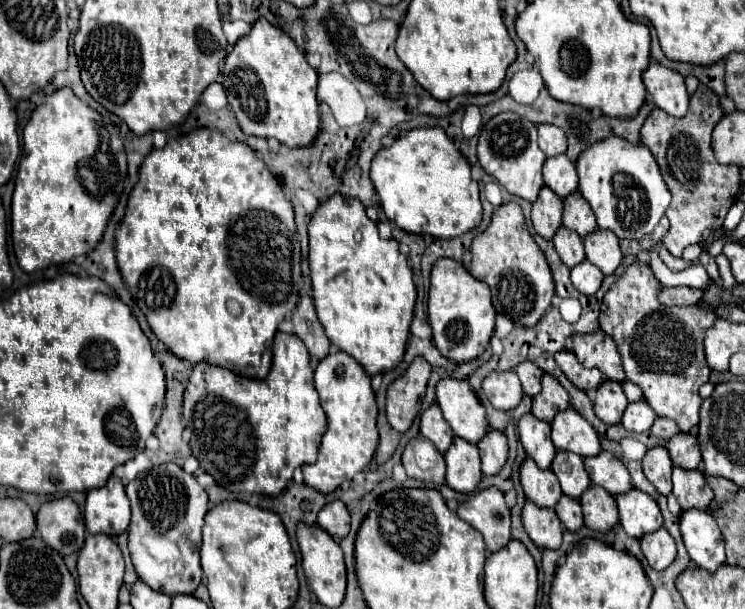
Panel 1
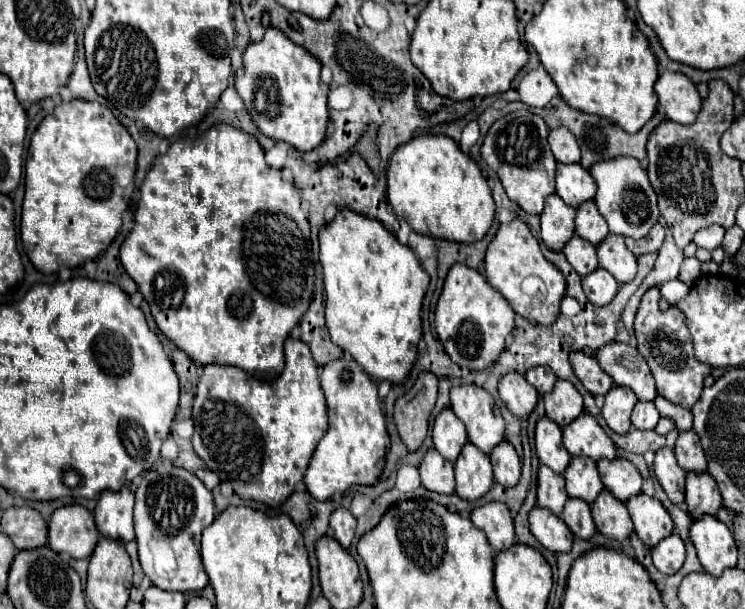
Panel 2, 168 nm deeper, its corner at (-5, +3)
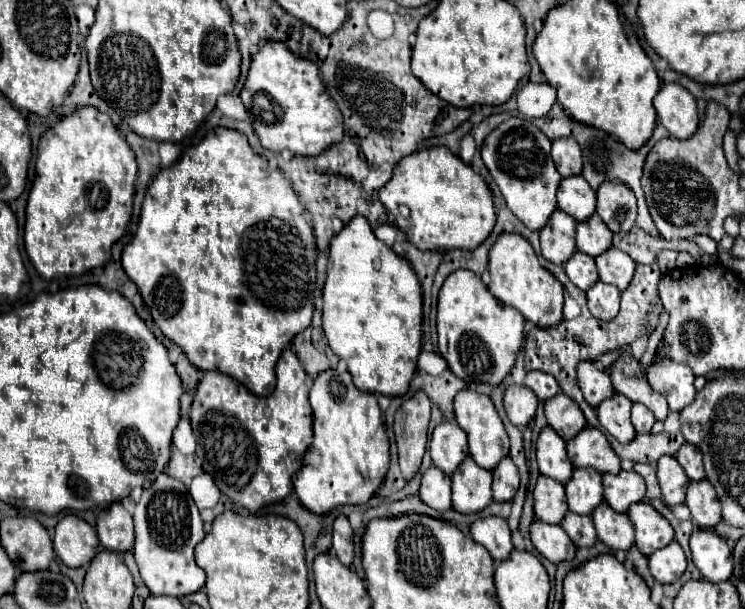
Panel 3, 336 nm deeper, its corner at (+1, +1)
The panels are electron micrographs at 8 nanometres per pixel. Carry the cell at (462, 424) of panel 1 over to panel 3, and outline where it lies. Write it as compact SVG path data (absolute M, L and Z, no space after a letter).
M466 388L456 394L454 398L454 416L460 428L468 434L468 444L470 444L470 456L476 464L480 464L486 470L494 470L502 458L508 456L510 450L510 440L504 430L504 424L492 404L492 400L486 394L480 394L472 388Z

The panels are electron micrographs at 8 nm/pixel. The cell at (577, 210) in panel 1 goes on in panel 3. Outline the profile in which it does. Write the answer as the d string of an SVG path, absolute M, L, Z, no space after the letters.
M594 214L590 220L578 224L576 244L580 252L596 258L612 246L612 232L606 228L606 224L602 224L600 216Z

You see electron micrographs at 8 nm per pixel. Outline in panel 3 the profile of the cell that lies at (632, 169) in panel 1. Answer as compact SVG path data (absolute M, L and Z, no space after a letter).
M606 182L596 192L598 204L596 214L612 232L628 232L636 222L636 200L634 192L626 184Z

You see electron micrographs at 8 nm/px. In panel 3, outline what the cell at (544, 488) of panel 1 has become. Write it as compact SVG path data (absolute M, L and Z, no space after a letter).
M540 476L534 488L534 514L548 524L560 524L568 512L564 486L552 478Z

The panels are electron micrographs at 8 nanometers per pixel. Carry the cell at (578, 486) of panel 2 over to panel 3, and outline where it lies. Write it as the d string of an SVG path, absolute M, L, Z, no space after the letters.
M576 468L572 480L566 484L566 496L570 512L592 514L604 500L602 474L598 474L594 468Z

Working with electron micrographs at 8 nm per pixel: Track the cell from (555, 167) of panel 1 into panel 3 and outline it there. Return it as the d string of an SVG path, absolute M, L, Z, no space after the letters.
M568 176L558 188L558 208L576 222L584 222L596 210L596 192L582 176Z

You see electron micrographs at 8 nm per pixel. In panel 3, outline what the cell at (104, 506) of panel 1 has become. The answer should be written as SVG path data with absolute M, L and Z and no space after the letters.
M120 502L112 504L112 508L108 508L106 512L98 512L96 532L100 536L102 546L118 554L128 552L134 544L132 516Z

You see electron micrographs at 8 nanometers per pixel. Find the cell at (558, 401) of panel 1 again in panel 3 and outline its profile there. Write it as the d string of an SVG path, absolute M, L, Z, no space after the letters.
M562 392L558 396L552 396L550 400L546 400L544 412L546 412L548 424L564 440L572 440L586 428L586 418L584 418L580 406L574 404L574 400L570 400L570 396L566 396Z

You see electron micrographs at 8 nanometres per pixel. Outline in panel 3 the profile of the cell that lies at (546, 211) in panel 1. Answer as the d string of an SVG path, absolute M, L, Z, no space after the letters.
M556 210L550 224L540 230L542 256L552 264L564 264L576 252L576 222L562 210Z

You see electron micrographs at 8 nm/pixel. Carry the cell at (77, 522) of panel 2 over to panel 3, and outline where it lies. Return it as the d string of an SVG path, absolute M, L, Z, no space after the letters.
M64 516L54 532L54 548L58 558L70 566L88 566L100 552L100 540L96 530L78 516Z

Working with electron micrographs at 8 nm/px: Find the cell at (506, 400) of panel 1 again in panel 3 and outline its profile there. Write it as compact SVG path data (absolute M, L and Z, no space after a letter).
M512 384L506 388L504 408L506 408L510 422L522 428L534 420L536 408L538 408L538 398L534 396L534 392L530 392L530 388L526 388L522 384Z

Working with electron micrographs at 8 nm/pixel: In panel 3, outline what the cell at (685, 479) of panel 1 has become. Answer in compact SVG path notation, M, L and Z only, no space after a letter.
M708 480L692 482L688 486L686 494L686 506L692 512L692 518L702 528L714 528L722 516L720 516L720 500L714 492L714 486Z

